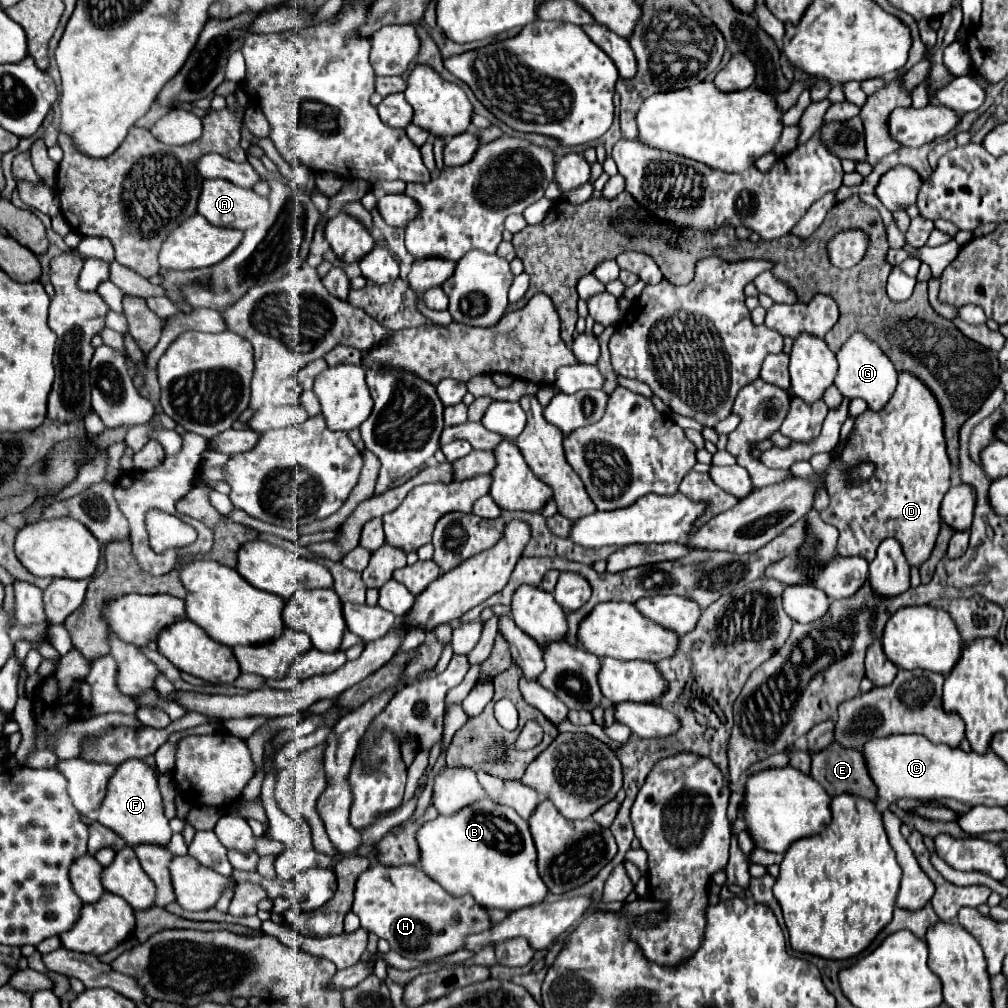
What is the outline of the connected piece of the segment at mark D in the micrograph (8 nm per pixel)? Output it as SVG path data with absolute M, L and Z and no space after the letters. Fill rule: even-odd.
M902 372L898 378L896 392L888 400L888 404L880 412L866 410L864 414L856 418L848 444L844 446L840 456L828 466L826 492L830 496L830 506L822 510L820 514L824 522L840 530L838 554L860 556L872 562L880 542L886 538L896 538L902 544L908 564L920 568L932 554L936 536L940 532L938 510L940 510L940 502L944 494L950 490L950 476L952 476L952 464L946 454L944 422L942 422L940 406L936 398L932 396L932 392L924 384L920 384L918 378L914 378L910 372ZM864 462L870 462L874 466L874 476L870 476L864 482L854 484L848 478L848 472L852 468L858 468Z

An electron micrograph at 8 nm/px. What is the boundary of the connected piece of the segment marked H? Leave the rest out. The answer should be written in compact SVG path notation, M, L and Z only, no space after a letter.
M372 864L366 872L360 874L356 882L356 894L354 894L354 914L360 918L362 928L368 932L374 932L378 938L384 938L390 942L390 948L398 952L404 958L420 960L424 964L432 964L442 956L448 956L456 950L462 950L466 944L466 938L470 934L478 934L484 930L490 930L492 922L488 916L488 910L476 904L472 896L452 896L450 892L444 892L440 884L432 882L418 866L382 866Z

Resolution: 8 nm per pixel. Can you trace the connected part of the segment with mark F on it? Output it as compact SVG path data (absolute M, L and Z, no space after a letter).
M128 760L116 768L116 774L110 778L108 792L104 804L98 810L98 822L116 832L126 846L138 844L154 844L154 846L168 846L172 838L172 830L168 818L164 816L162 796L158 790L158 782L154 772L146 766L144 760Z

